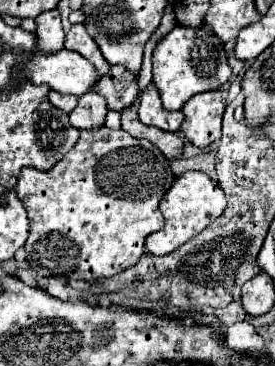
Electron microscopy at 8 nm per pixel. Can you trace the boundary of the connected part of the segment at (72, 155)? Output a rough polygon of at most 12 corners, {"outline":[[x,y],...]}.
{"outline":[[122,129],[82,131],[16,193],[40,277],[136,265],[164,225],[170,161]]}

